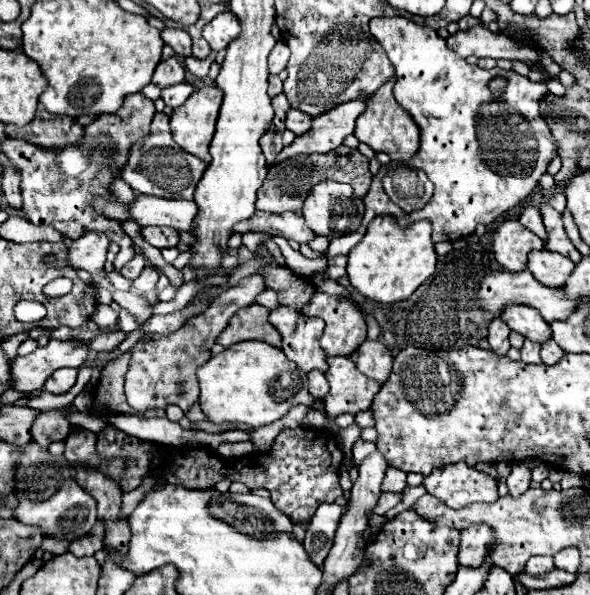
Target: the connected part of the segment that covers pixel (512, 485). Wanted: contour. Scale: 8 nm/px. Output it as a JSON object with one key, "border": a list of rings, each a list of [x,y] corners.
{"border":[[[515,464],[511,468],[511,474],[507,478],[507,488],[509,488],[509,494],[513,496],[521,496],[523,492],[529,490],[529,482],[531,482],[531,472],[525,464]]]}

